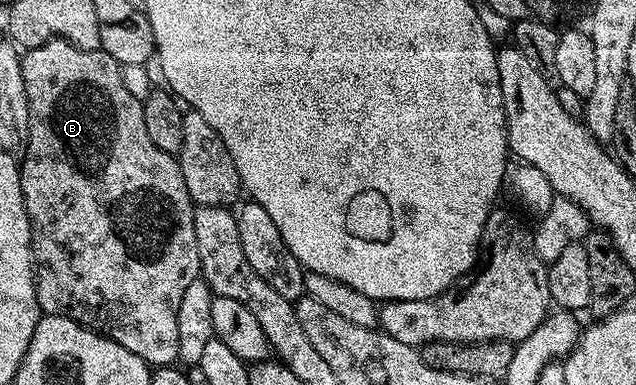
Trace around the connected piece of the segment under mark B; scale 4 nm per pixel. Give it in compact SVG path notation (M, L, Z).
M52 37L47 43L34 49L25 49L21 58L27 103L30 104L30 138L27 139L20 158L19 168L23 199L33 228L37 306L42 314L66 317L100 331L119 343L119 347L127 347L127 351L139 355L139 359L143 359L151 367L169 367L177 361L179 355L179 302L183 299L183 291L187 291L187 287L191 287L191 283L199 280L201 275L199 247L195 243L195 206L183 179L180 160L174 154L155 147L155 142L147 131L147 123L143 120L143 102L135 99L135 95L131 95L131 91L123 87L121 66L122 62L104 47L80 49L61 37Z

